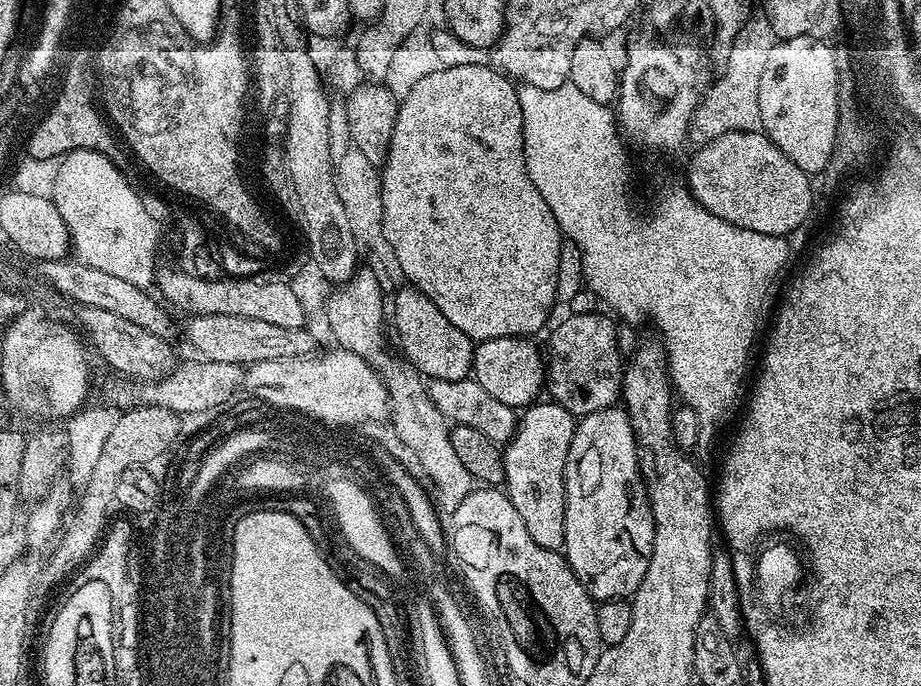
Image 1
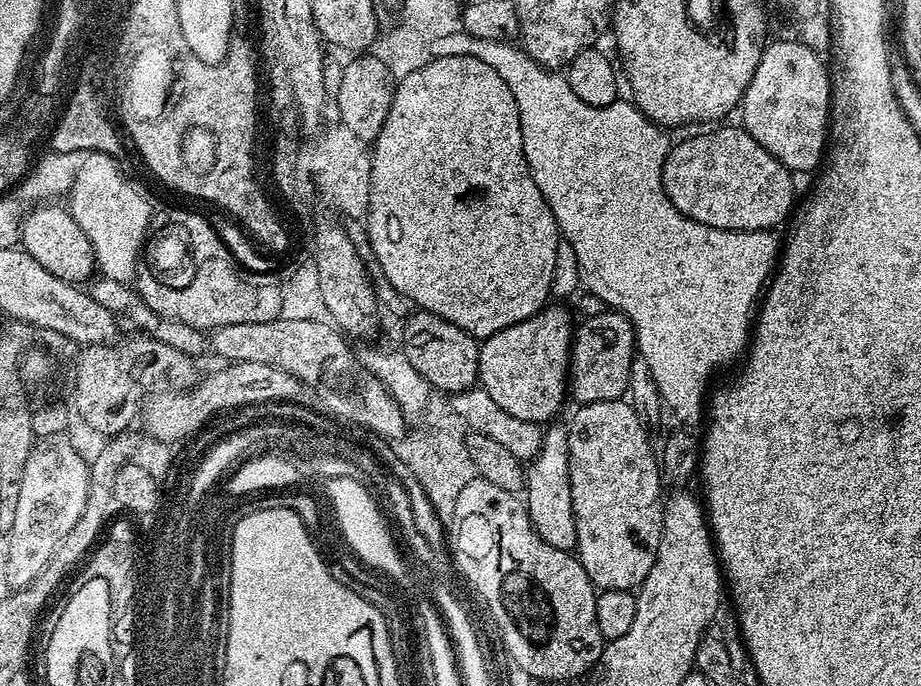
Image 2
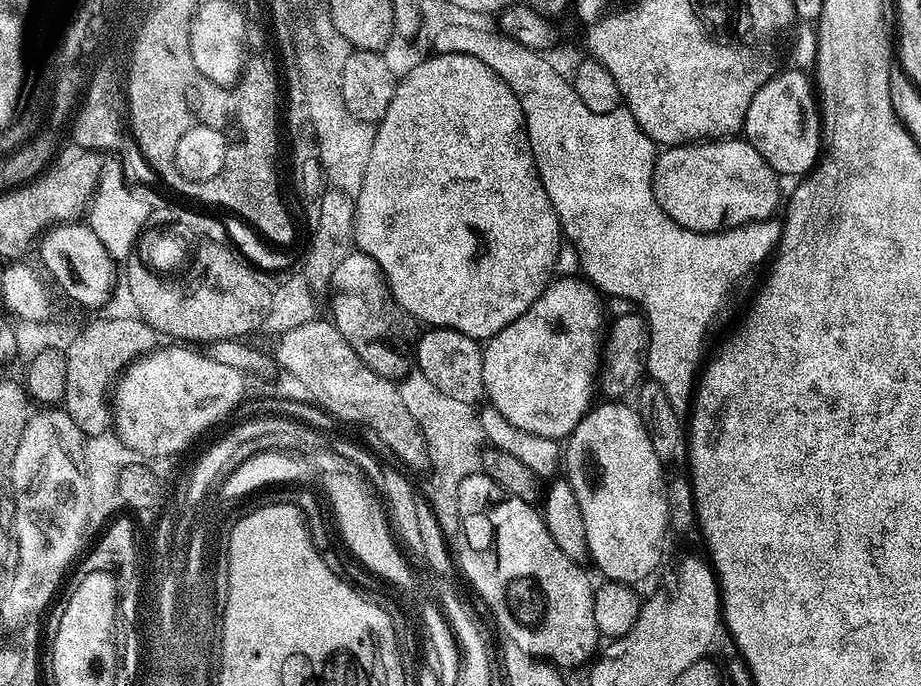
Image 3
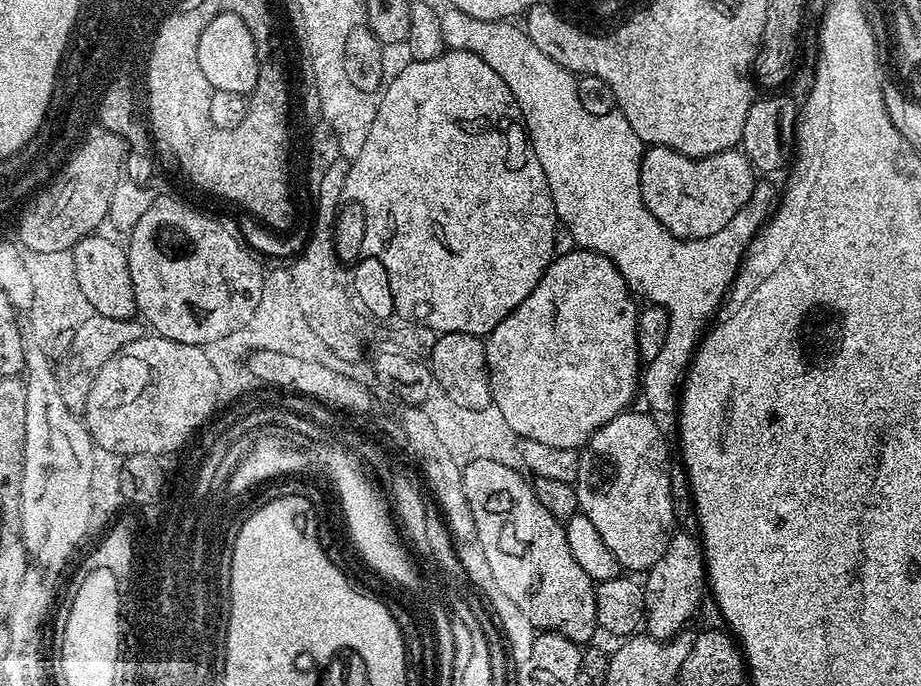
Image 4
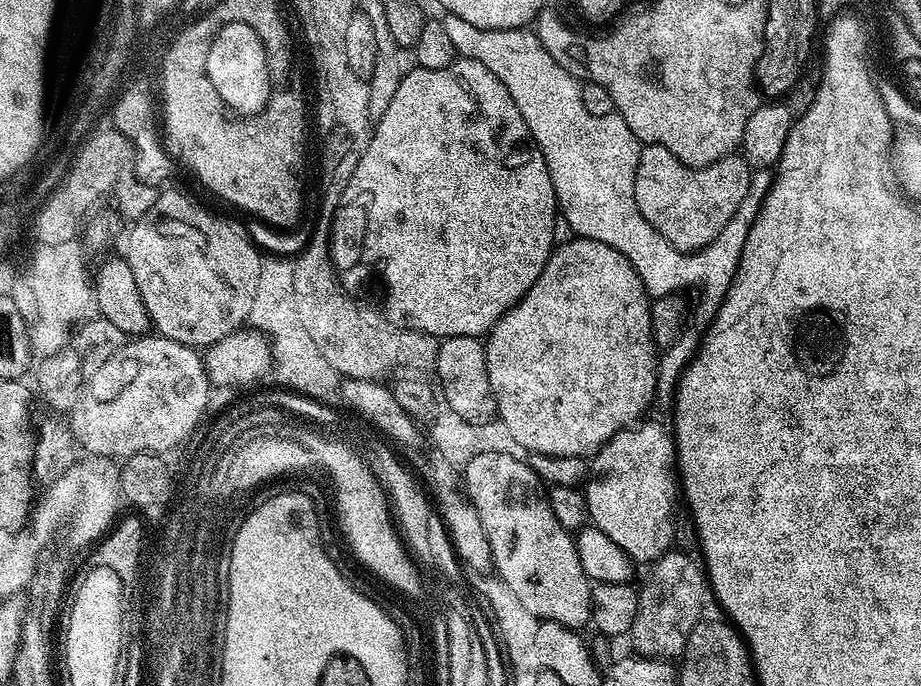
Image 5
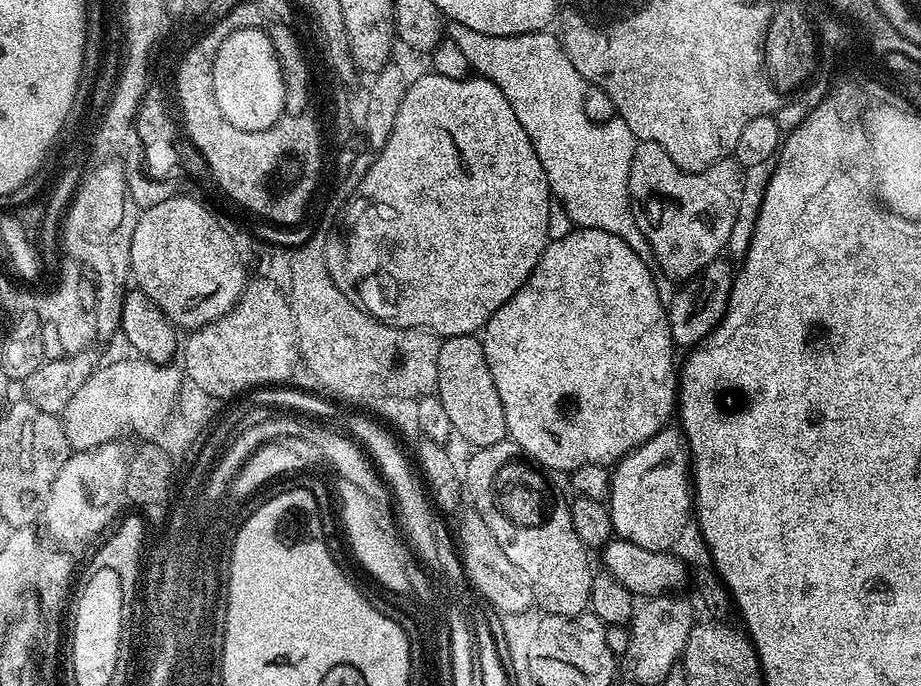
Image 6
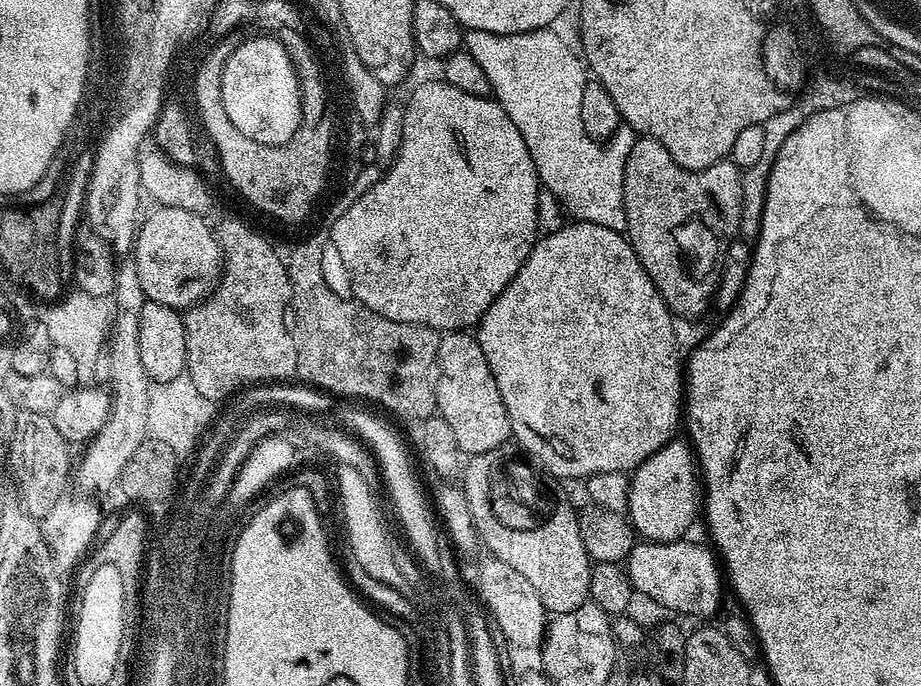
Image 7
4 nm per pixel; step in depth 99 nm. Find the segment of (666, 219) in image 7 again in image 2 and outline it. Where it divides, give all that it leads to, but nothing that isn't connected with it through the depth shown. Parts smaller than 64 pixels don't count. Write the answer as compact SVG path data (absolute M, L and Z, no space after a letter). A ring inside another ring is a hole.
M724 126L713 127L716 128L713 132L704 132L701 136L692 136L669 151L664 160L664 193L683 216L706 226L739 232L779 229L779 224L788 215L793 215L792 203L796 200L796 188L792 185L793 173L782 162L778 162L778 158L771 156L743 127L720 127Z

